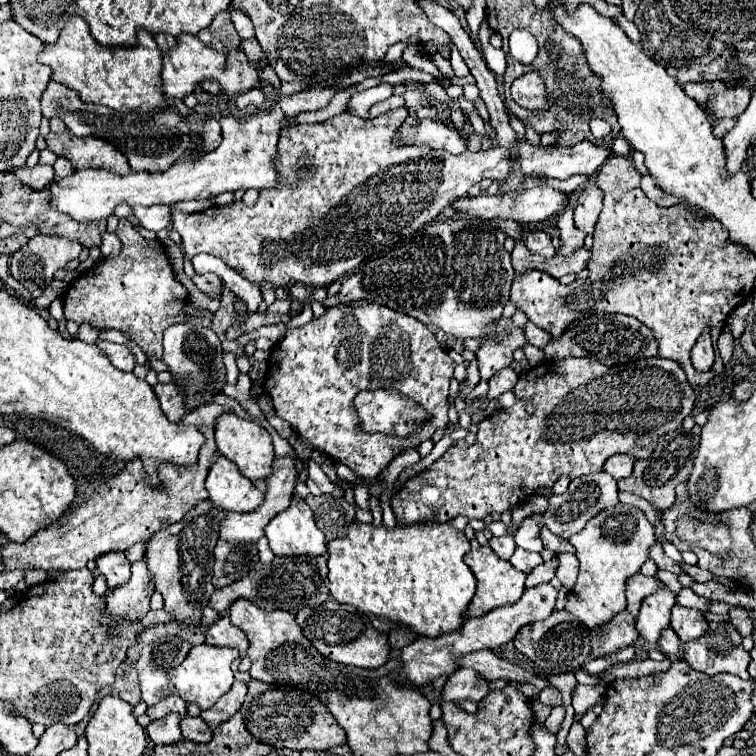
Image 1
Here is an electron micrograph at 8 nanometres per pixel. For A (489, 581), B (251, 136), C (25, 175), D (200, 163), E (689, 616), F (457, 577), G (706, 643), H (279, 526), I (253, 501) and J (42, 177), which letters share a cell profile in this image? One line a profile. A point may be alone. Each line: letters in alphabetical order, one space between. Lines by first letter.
A
B D
C J
E
F
G
H
I

